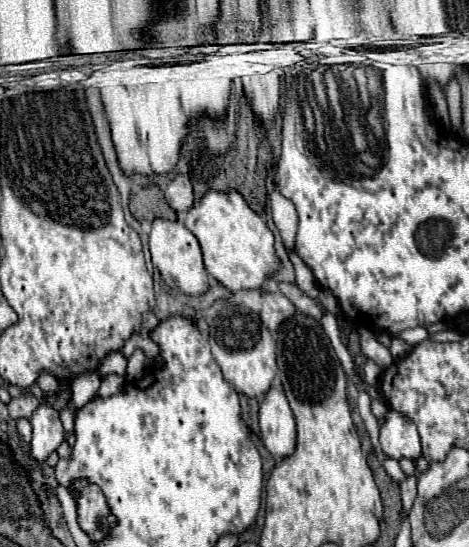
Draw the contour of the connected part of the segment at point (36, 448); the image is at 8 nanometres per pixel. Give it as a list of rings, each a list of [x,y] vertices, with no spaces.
[[[40,404],[34,410],[30,424],[32,424],[32,442],[30,442],[32,456],[42,462],[64,440],[64,428],[62,428],[62,422],[58,418],[58,410],[54,410],[46,404]]]

